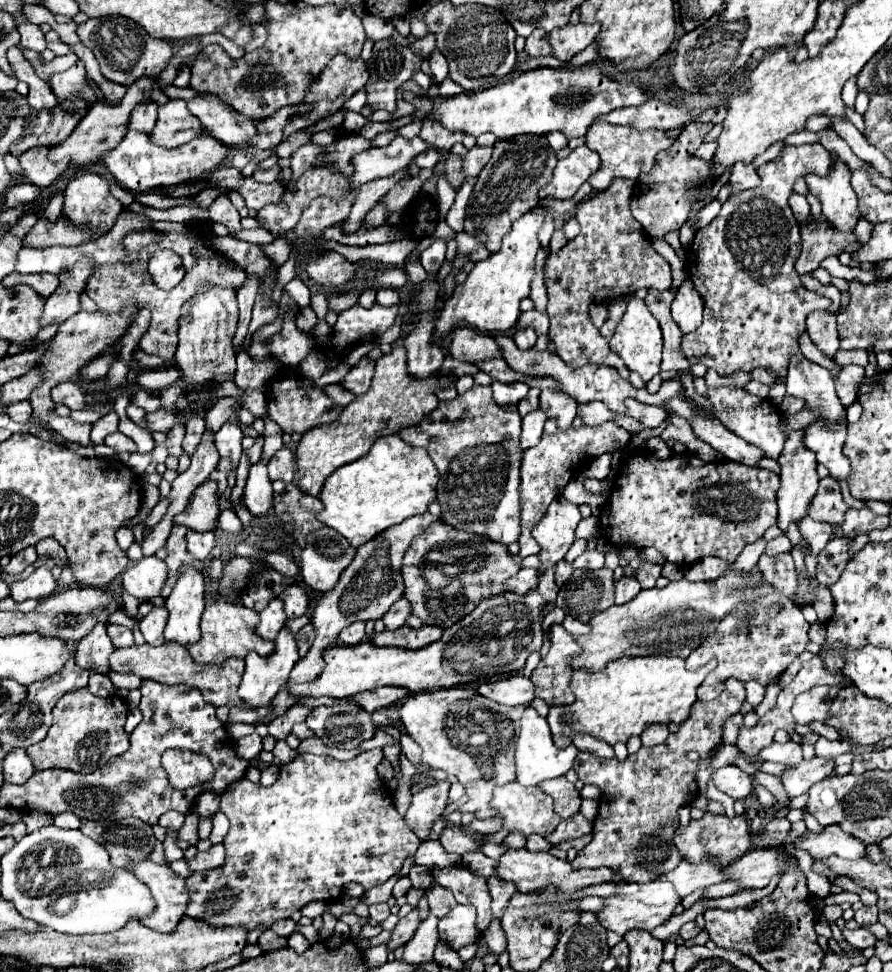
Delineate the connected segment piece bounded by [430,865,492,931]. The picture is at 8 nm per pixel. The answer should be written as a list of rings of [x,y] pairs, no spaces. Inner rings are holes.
[[[462,865],[456,867],[444,867],[444,869],[432,869],[434,883],[448,887],[454,891],[454,897],[458,903],[474,905],[478,911],[478,929],[486,929],[492,911],[490,911],[490,893],[486,887],[486,879],[480,875],[474,875]]]

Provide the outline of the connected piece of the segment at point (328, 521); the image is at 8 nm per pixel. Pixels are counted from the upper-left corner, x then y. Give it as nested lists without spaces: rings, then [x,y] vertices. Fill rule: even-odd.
[[[392,433],[378,439],[366,457],[336,469],[326,479],[318,495],[324,509],[316,517],[324,525],[338,529],[350,545],[360,547],[384,529],[402,523],[412,515],[424,513],[428,503],[436,499],[436,483],[438,471],[426,449],[412,447]]]

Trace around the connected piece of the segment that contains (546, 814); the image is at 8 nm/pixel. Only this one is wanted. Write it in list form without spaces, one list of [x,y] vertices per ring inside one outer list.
[[[518,781],[506,783],[496,789],[496,803],[494,803],[498,819],[502,819],[502,827],[506,827],[510,833],[522,833],[524,837],[530,837],[534,833],[548,837],[556,825],[560,823],[558,813],[554,813],[552,797],[546,795],[540,787],[524,787],[518,785]]]

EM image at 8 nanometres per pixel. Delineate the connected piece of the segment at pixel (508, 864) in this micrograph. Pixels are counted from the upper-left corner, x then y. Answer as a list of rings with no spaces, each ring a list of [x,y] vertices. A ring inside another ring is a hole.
[[[508,849],[506,853],[500,855],[498,859],[498,867],[494,869],[494,875],[498,875],[500,879],[514,883],[518,887],[518,891],[528,893],[546,885],[556,885],[564,895],[574,893],[576,889],[588,887],[588,885],[596,885],[596,883],[616,883],[620,877],[610,873],[610,869],[600,867],[600,869],[574,869],[568,861],[562,861],[550,853],[544,851],[530,851],[530,849]]]

